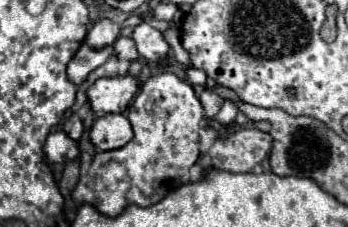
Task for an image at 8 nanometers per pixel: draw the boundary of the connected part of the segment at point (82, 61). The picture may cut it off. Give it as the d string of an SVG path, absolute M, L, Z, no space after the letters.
M86 43L78 49L78 53L74 55L74 59L68 63L68 79L74 85L80 85L90 71L94 71L96 67L100 67L108 57L112 55L112 47L104 47L104 49L90 49Z

